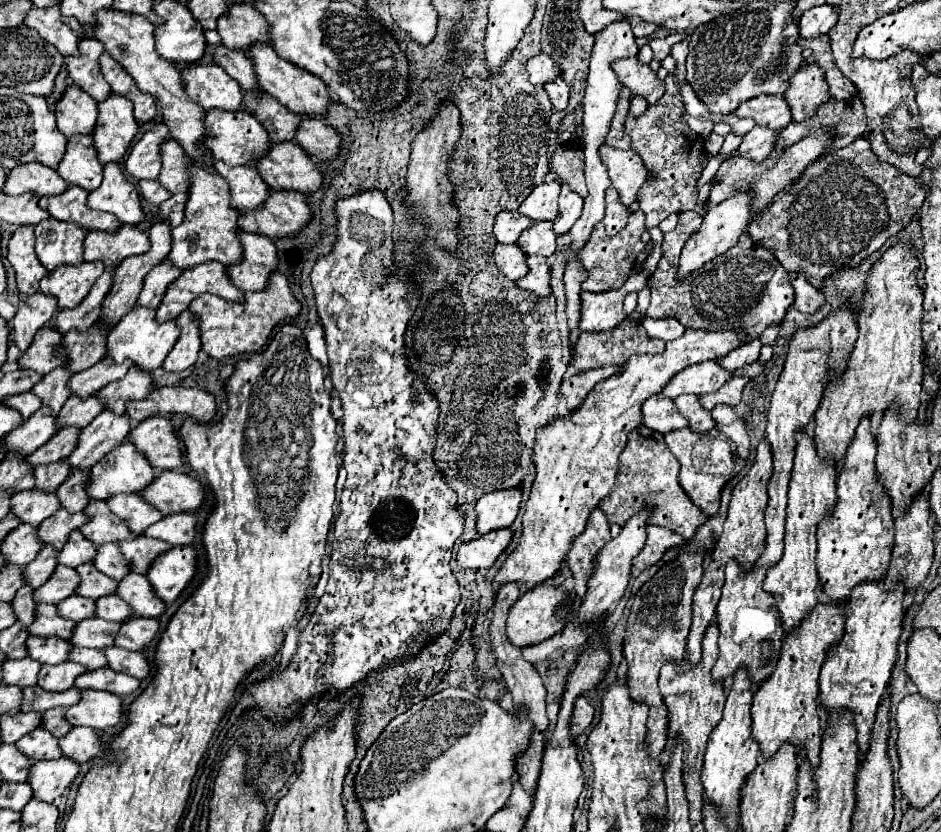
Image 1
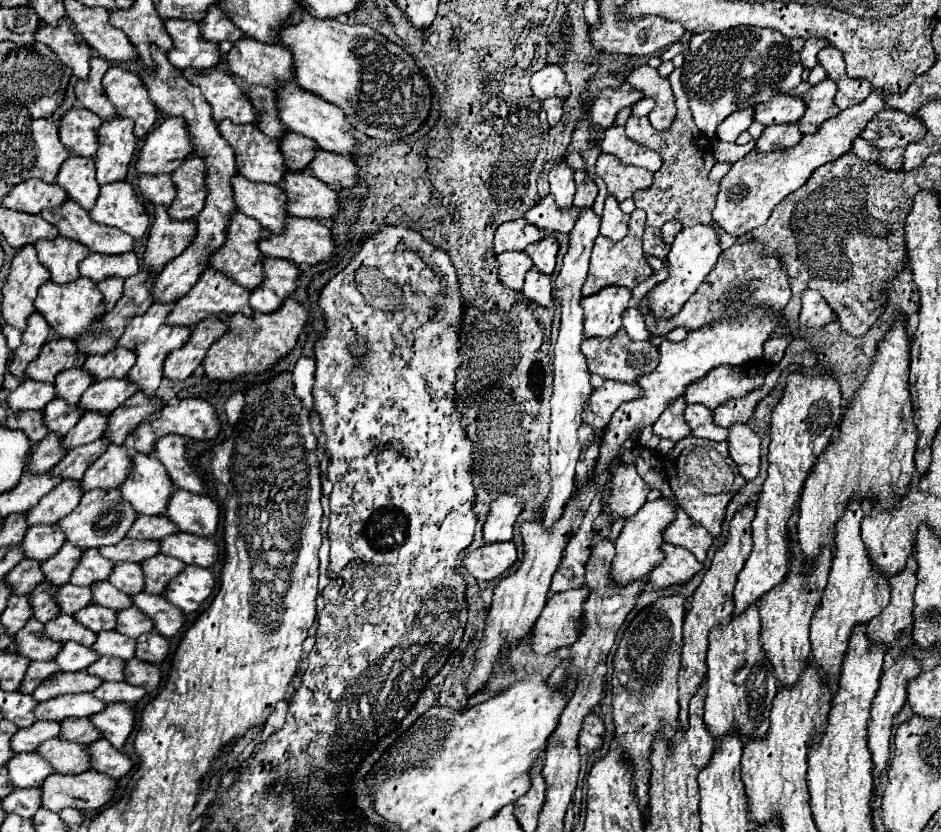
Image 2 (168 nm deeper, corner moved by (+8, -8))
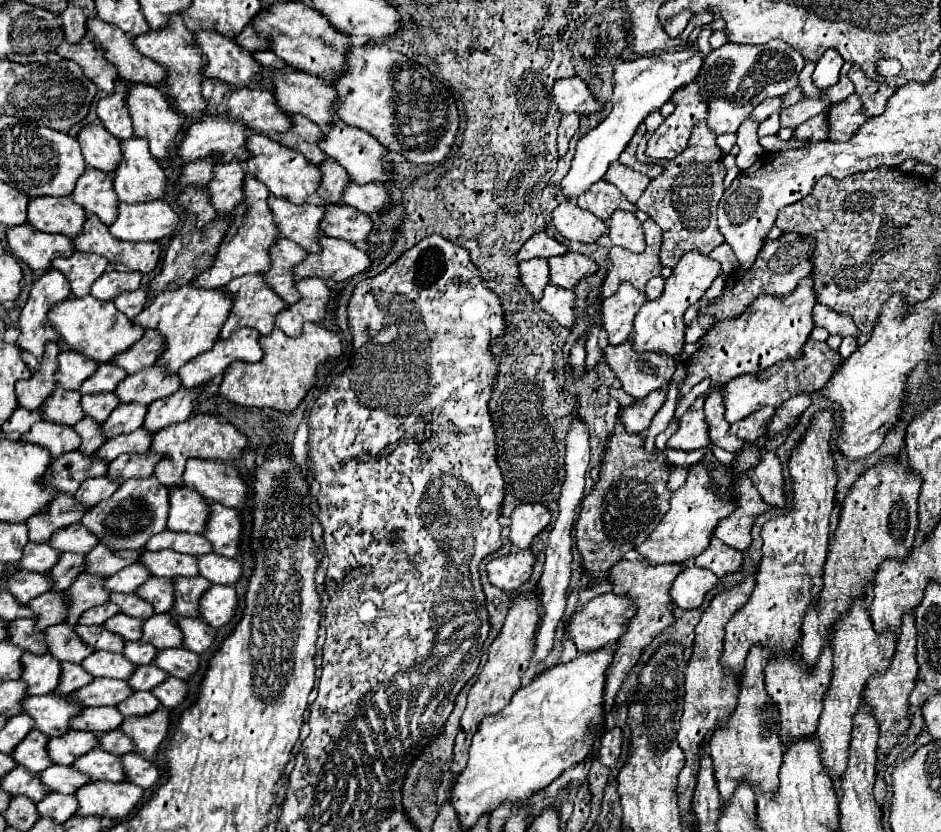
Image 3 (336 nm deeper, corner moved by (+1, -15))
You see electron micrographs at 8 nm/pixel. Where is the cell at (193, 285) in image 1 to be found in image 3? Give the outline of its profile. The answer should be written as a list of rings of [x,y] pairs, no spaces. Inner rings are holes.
[[[260,273],[236,277],[228,285],[224,285],[222,289],[232,297],[232,311],[226,319],[226,323],[222,325],[220,339],[228,339],[236,329],[242,329],[242,327],[256,327],[262,335],[268,335],[274,329],[274,315],[288,307],[276,293],[272,293],[270,287],[266,287],[264,277]]]

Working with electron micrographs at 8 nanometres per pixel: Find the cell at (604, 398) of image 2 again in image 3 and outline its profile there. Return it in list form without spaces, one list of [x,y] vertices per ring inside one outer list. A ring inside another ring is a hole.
[[[660,389],[660,391],[652,391],[652,395],[646,395],[644,399],[636,399],[634,405],[630,407],[622,407],[618,417],[624,423],[624,429],[628,433],[644,431],[650,425],[656,411],[664,405],[664,401],[666,401],[666,391]]]

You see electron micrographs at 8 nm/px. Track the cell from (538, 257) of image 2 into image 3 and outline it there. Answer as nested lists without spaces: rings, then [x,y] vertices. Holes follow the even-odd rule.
[[[568,251],[568,255],[548,259],[548,267],[550,267],[550,283],[564,289],[572,289],[582,277],[588,277],[598,269],[598,265],[590,257],[572,251]]]

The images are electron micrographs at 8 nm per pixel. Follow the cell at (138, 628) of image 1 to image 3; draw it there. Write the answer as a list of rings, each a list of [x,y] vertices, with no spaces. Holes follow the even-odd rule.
[[[172,647],[172,649],[158,649],[156,659],[152,661],[156,667],[166,671],[172,677],[188,679],[198,669],[198,655],[184,649],[184,647]]]

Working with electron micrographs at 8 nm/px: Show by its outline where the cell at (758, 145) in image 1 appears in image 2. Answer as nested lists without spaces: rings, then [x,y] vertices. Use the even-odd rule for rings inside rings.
[[[799,122],[773,124],[773,126],[765,128],[761,138],[757,140],[757,148],[761,152],[769,152],[769,150],[777,150],[777,148],[787,148],[787,146],[795,146],[801,138],[803,138],[803,134],[799,132]]]

